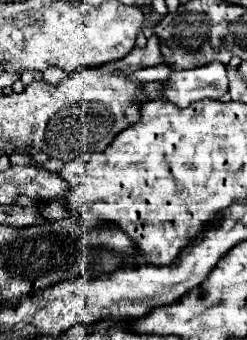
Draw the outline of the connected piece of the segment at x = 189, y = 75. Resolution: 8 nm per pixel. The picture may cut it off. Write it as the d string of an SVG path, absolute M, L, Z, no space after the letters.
M208 63L190 71L176 71L168 77L166 99L174 101L178 107L188 107L204 97L220 99L228 93L228 73L222 63Z

